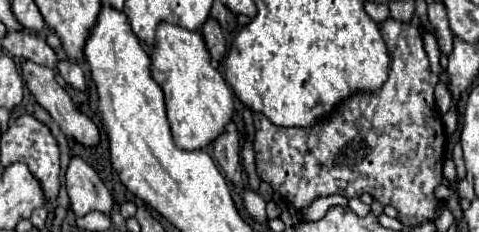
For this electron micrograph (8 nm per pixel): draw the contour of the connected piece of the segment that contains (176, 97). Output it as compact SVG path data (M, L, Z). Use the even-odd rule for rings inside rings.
M160 22L148 56L152 58L150 74L164 90L168 122L176 146L182 150L198 150L208 146L224 132L224 126L230 122L234 102L222 74L210 66L210 54L206 50L202 34L176 24Z

